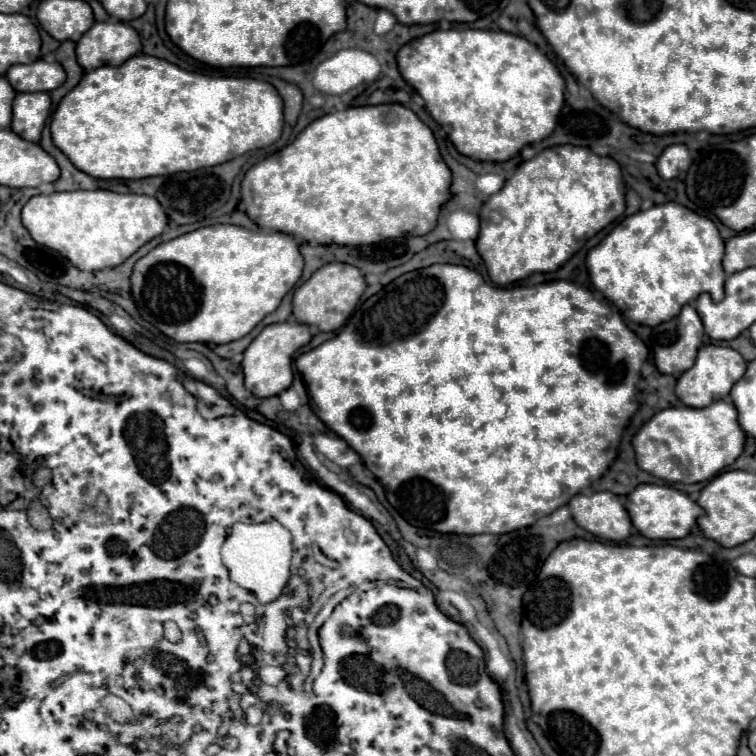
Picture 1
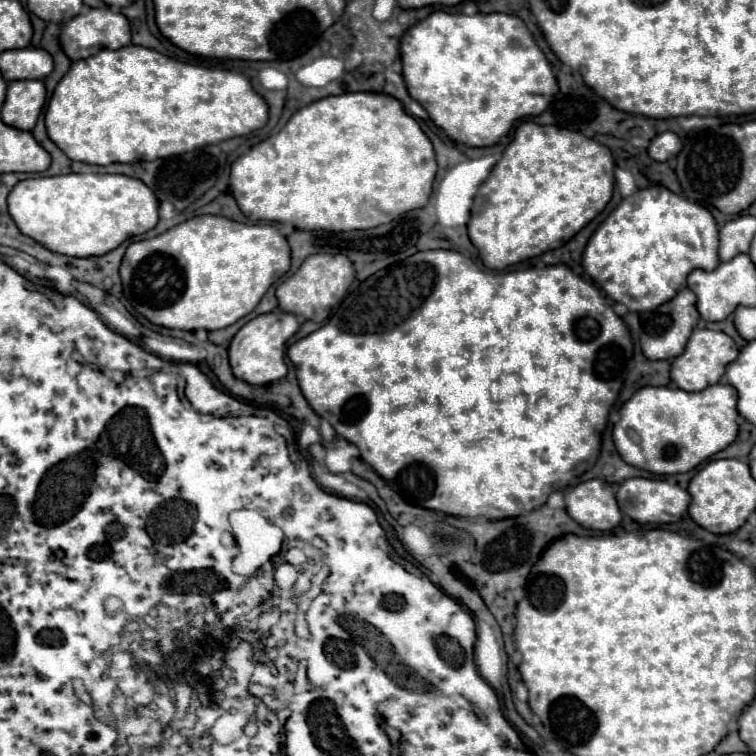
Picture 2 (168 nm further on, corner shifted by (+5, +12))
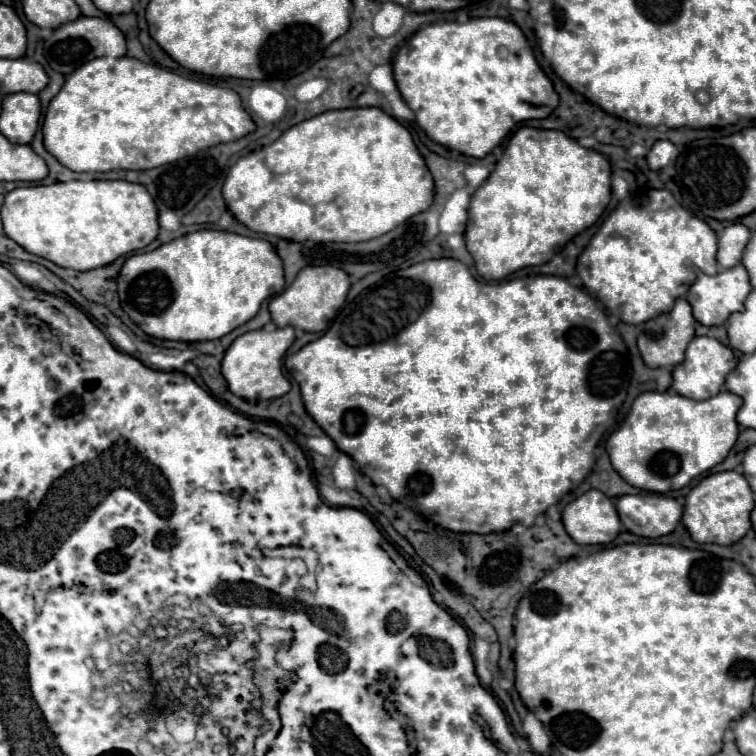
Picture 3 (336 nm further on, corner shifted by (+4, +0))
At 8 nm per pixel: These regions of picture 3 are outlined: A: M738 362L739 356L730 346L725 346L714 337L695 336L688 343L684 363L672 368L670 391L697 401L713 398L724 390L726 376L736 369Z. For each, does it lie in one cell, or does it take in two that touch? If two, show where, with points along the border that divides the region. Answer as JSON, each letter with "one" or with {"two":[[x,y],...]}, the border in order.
{"A":"one"}

